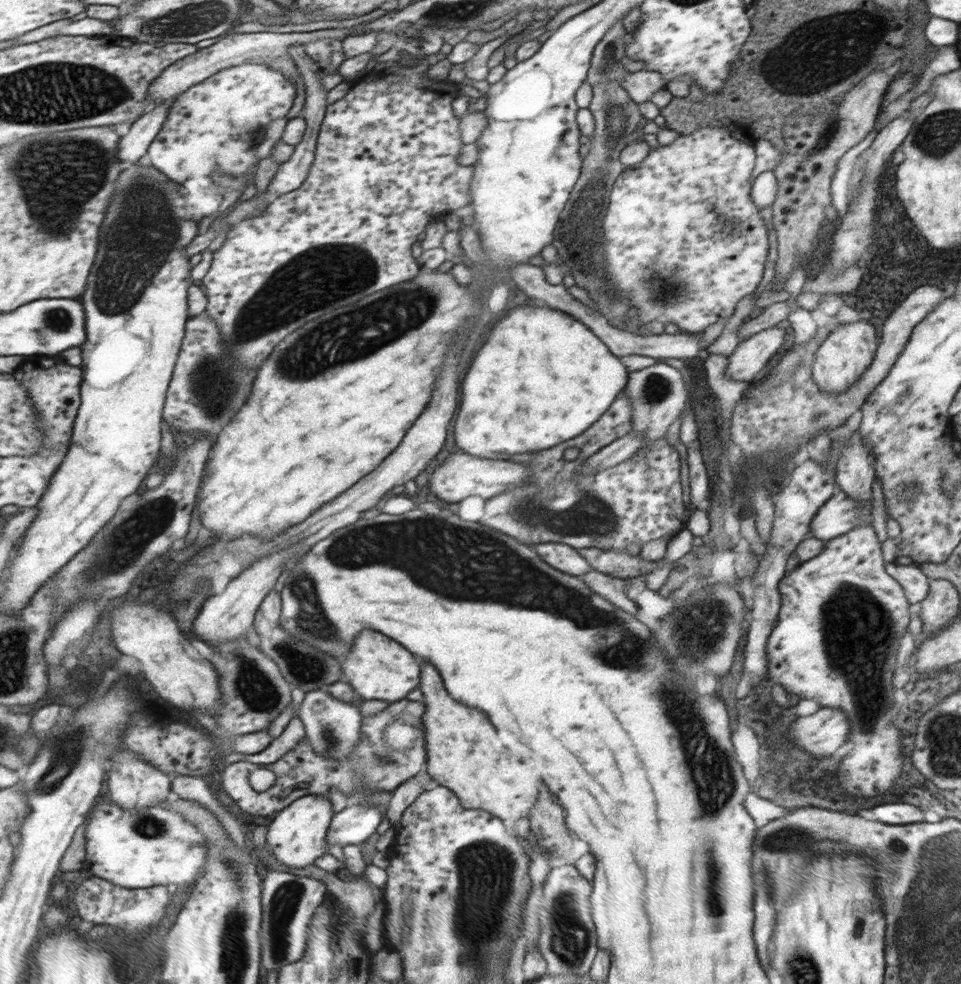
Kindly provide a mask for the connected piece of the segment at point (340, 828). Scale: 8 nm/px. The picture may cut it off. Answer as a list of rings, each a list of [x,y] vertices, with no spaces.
[[[348,804],[341,812],[333,815],[326,836],[328,849],[334,845],[359,846],[376,833],[383,818],[386,818],[386,811],[381,806]]]

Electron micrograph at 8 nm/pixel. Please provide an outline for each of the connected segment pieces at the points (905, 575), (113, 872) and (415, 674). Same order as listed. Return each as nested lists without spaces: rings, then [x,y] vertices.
[[[885,565],[886,572],[895,578],[904,589],[904,594],[910,604],[922,602],[929,595],[928,577],[922,573],[919,565]]]
[[[109,798],[94,807],[90,814],[90,824],[85,832],[86,857],[84,868],[92,872],[93,877],[105,879],[114,886],[126,889],[149,889],[150,887],[168,886],[168,884],[194,884],[204,873],[209,856],[206,836],[198,832],[194,824],[190,824],[185,816],[176,811],[166,810],[164,806],[153,806],[142,810],[126,811],[125,807],[114,803]]]
[[[362,632],[356,638],[350,654],[344,660],[344,675],[364,700],[398,702],[406,699],[408,692],[418,688],[420,684],[420,664],[416,662],[416,658],[404,646],[380,632]]]

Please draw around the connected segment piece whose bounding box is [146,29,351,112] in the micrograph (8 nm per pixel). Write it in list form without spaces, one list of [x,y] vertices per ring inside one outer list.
[[[322,29],[311,32],[296,33],[274,33],[274,32],[256,32],[256,33],[234,33],[226,35],[219,39],[216,43],[203,48],[197,49],[194,54],[182,58],[168,69],[164,70],[152,84],[150,84],[150,95],[154,102],[148,106],[147,112],[151,108],[166,100],[171,100],[180,96],[182,93],[188,92],[193,86],[208,80],[211,76],[218,74],[225,68],[231,66],[240,66],[244,63],[270,63],[277,58],[287,56],[288,49],[294,44],[308,44],[321,38],[334,38],[342,41],[351,34],[350,29]]]

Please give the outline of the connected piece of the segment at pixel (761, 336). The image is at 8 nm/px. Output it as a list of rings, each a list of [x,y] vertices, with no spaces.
[[[773,326],[752,335],[746,341],[738,344],[733,354],[728,357],[726,377],[753,382],[756,375],[766,367],[772,356],[784,344],[784,328]]]

